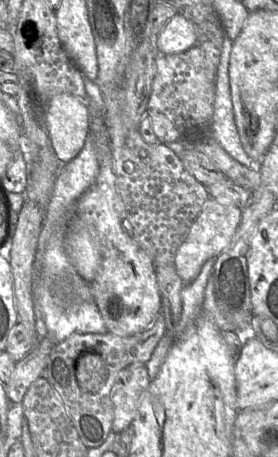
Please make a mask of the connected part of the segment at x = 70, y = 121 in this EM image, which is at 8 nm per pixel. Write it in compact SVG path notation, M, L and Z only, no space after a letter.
M61 93L49 101L46 116L47 131L62 163L74 159L82 150L91 131L88 101Z

